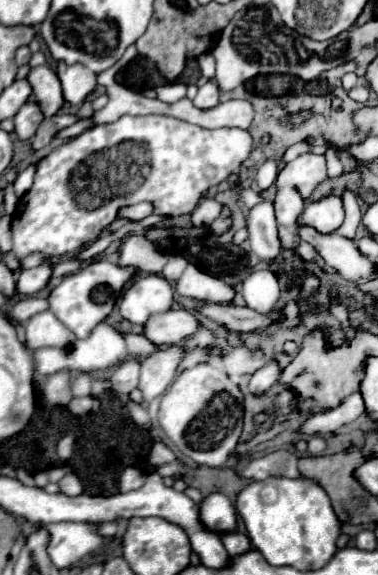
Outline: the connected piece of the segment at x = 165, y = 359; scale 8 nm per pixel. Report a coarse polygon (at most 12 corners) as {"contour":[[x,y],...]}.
{"contour":[[163,347],[141,361],[137,389],[163,395],[185,347]]}

